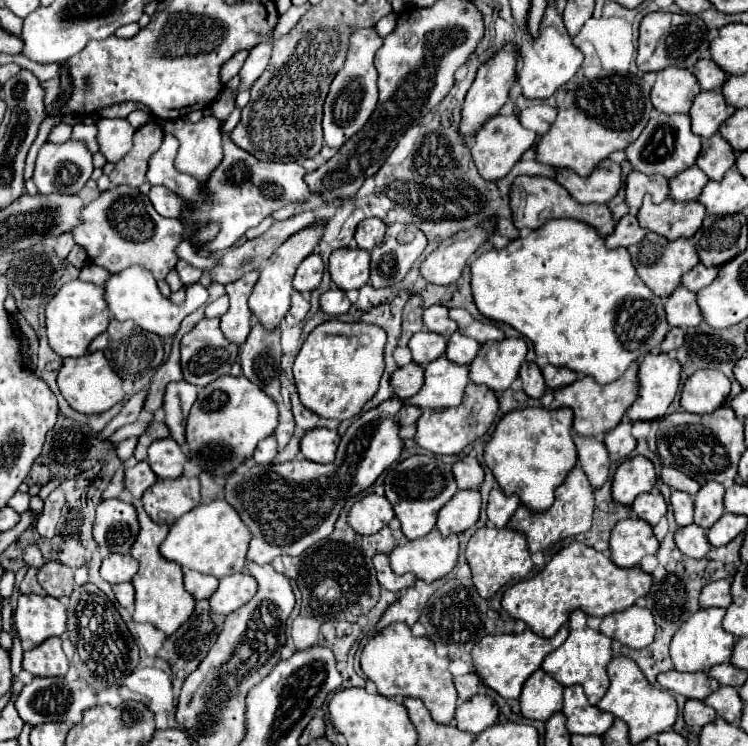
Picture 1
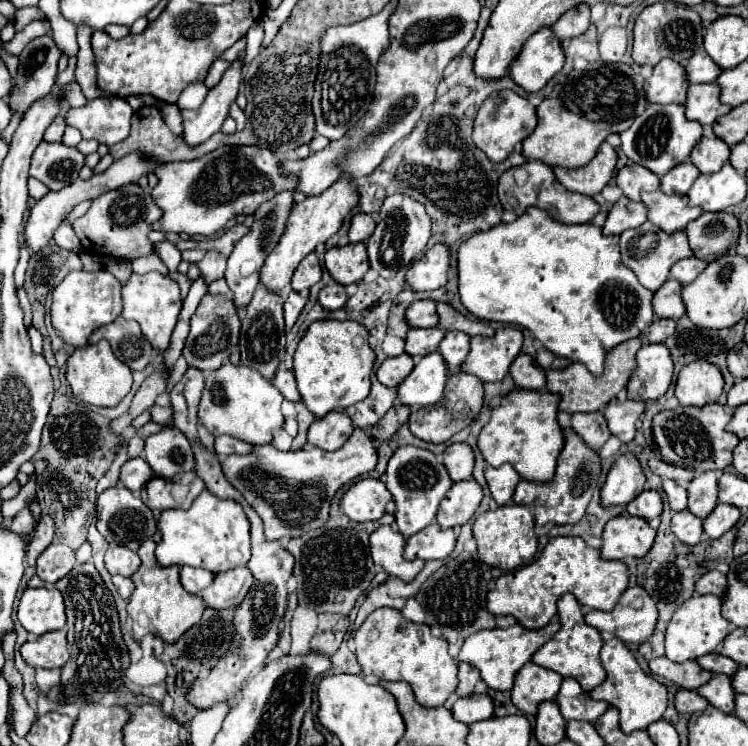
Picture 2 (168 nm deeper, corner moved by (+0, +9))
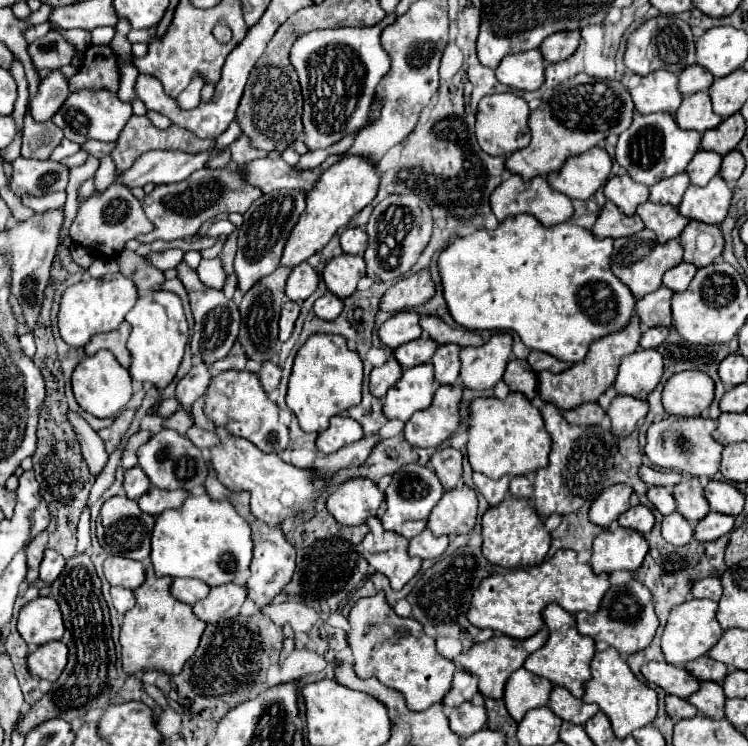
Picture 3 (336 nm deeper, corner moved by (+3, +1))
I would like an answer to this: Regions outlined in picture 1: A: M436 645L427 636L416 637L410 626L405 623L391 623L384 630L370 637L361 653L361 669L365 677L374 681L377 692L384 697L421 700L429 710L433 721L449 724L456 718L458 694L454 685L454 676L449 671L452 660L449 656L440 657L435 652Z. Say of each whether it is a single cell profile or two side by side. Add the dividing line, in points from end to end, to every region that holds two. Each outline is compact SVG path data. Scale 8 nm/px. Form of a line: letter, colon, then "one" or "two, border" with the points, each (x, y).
A: one

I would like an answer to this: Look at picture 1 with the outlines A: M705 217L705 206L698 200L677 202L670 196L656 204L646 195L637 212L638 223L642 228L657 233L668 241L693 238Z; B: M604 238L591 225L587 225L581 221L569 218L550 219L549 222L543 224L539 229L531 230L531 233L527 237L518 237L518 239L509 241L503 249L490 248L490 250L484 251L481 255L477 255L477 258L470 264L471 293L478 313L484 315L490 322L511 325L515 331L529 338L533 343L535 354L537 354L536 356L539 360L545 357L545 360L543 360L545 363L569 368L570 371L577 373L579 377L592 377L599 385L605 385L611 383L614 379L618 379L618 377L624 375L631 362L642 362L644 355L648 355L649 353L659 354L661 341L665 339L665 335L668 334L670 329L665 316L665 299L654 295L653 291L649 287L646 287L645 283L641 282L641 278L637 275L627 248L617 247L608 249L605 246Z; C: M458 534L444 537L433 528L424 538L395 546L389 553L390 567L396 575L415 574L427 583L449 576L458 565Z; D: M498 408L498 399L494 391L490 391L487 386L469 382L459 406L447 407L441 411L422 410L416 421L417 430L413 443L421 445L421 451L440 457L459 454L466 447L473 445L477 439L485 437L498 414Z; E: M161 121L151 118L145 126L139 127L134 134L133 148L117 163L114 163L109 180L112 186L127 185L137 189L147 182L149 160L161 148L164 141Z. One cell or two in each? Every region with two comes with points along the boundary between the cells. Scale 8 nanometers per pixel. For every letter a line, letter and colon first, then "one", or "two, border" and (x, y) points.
A: one
B: one
C: one
D: one
E: one

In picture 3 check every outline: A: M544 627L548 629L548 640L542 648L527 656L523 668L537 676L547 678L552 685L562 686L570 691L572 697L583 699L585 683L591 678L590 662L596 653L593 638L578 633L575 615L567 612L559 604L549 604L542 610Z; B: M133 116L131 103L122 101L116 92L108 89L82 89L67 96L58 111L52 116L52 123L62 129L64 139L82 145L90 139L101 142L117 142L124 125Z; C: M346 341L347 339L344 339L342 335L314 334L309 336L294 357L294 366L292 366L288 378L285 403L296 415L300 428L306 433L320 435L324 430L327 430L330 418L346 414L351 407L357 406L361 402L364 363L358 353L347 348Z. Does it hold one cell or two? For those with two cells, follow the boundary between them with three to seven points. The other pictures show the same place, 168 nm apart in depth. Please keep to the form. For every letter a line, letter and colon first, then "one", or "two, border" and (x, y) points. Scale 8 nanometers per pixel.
A: one
B: one
C: one

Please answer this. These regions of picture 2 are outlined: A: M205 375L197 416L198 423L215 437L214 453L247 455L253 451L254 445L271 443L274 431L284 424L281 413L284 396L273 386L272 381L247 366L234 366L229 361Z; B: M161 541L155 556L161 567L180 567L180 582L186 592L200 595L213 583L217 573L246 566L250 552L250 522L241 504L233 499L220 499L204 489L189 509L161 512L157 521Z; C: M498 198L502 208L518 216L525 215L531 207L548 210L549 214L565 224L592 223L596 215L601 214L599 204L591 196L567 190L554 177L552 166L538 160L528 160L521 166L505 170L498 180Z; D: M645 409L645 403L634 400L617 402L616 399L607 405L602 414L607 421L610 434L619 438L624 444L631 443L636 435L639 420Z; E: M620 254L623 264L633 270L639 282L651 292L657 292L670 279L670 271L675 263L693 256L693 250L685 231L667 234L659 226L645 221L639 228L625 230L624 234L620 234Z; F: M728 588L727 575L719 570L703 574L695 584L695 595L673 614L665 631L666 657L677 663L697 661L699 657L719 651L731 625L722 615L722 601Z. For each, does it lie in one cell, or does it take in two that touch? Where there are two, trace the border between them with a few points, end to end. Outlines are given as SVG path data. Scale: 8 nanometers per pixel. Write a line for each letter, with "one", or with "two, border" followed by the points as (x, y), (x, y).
A: two, border (215, 437), (217, 435), (229, 434), (254, 444)
B: two, border (180, 567), (182, 565), (205, 567), (215, 574)
C: one
D: one
E: one
F: two, border (695, 594), (713, 594), (722, 600)

